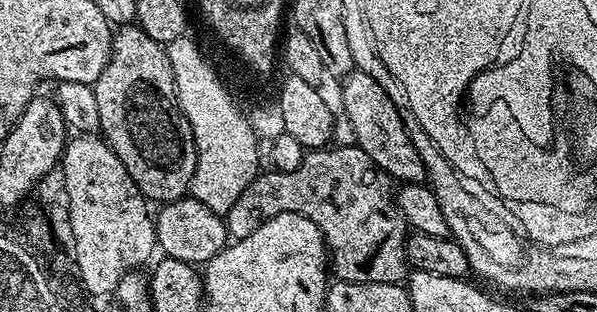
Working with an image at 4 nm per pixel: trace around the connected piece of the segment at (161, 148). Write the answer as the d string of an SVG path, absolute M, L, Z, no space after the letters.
M135 24L120 27L113 35L112 52L99 80L94 82L95 102L98 105L100 133L123 166L130 172L136 186L150 201L159 204L184 197L192 187L197 167L197 149L190 122L177 102L174 72L166 47L147 36Z

